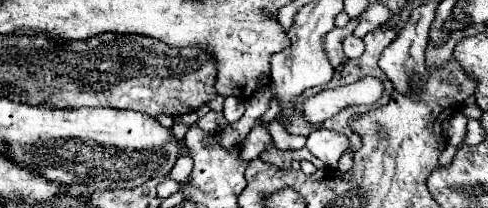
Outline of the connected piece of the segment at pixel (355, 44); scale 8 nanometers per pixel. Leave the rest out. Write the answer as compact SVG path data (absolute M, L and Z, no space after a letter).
M351 34L351 36L345 38L343 48L345 48L345 56L347 58L359 58L363 54L363 40Z

